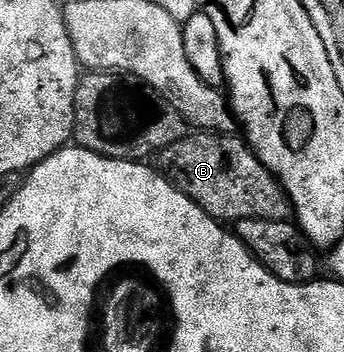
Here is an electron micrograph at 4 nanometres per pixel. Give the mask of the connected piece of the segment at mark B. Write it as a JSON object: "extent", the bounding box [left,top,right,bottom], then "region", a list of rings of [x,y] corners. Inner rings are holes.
{"extent":[158,131,293,225],"region":[[[211,131],[189,133],[182,141],[160,152],[158,162],[164,178],[169,179],[182,193],[186,193],[186,197],[193,199],[217,223],[235,225],[247,219],[285,221],[293,214],[292,202],[288,200],[282,184],[276,180],[276,176],[272,174],[269,167],[262,165],[260,158],[252,152],[252,148],[239,134]]]}

